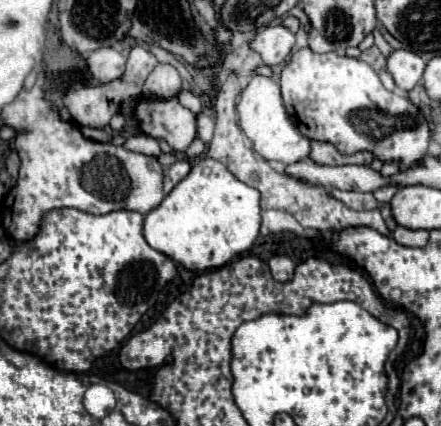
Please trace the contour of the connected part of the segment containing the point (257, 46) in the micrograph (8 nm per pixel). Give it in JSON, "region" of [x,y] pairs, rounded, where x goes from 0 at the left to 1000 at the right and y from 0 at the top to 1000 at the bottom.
{"region":[[[594,63],[567,87],[567,110],[590,124],[594,143],[603,153],[630,153],[639,148],[653,124],[667,110],[667,77],[658,77],[649,63]]]}

